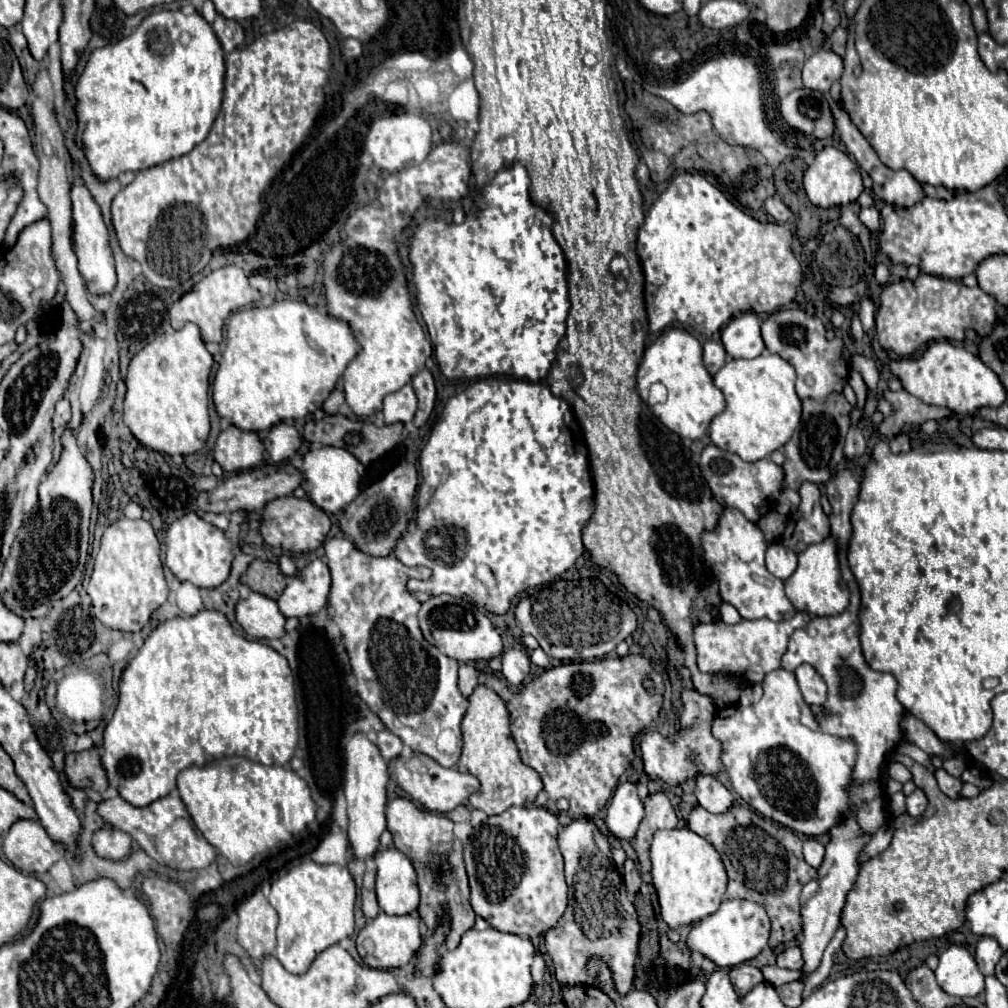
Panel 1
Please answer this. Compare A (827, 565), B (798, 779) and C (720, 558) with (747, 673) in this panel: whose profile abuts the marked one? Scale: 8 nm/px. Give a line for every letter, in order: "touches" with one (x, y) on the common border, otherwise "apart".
A: touches (804, 612)
B: touches (769, 672)
C: touches (770, 619)

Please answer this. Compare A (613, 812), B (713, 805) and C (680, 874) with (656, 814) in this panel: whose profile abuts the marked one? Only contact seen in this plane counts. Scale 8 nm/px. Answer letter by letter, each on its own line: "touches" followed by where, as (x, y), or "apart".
A: touches (641, 820)
B: apart
C: touches (656, 831)

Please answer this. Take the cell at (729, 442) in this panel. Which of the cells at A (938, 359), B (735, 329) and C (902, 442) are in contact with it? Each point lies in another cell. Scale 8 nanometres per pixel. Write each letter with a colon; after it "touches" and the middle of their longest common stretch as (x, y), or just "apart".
A: apart
B: touches (744, 358)
C: apart

